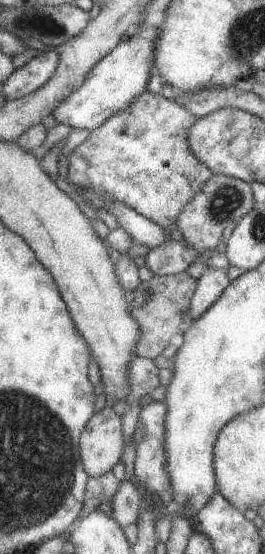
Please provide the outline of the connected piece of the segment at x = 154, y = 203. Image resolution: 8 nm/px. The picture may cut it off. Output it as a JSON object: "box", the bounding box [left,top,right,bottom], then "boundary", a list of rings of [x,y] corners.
{"box":[69,90,212,228],"boundary":[[[145,90],[130,106],[119,110],[102,126],[91,131],[91,135],[73,150],[69,157],[69,180],[73,186],[83,188],[85,195],[82,197],[93,209],[105,209],[104,206],[110,205],[111,201],[120,201],[135,210],[136,214],[168,228],[177,221],[181,210],[212,176],[211,170],[191,153],[188,146],[188,131],[197,120],[175,100]]]}

